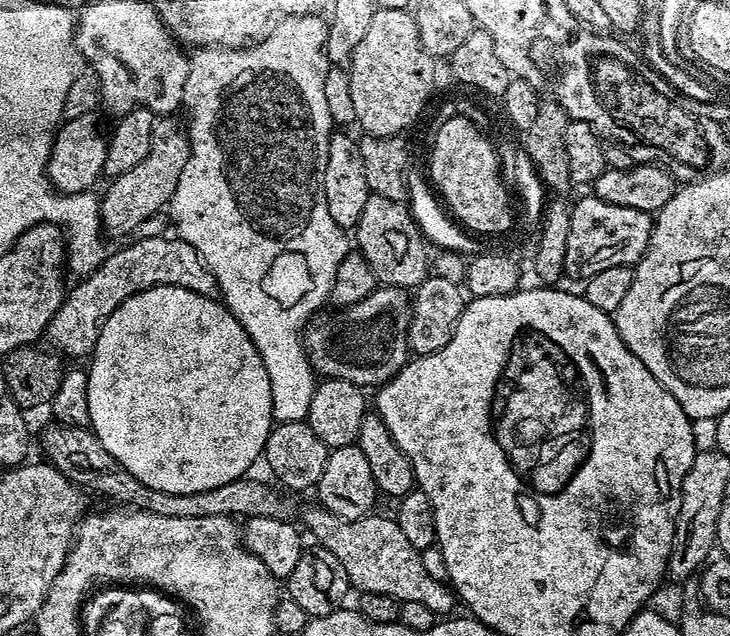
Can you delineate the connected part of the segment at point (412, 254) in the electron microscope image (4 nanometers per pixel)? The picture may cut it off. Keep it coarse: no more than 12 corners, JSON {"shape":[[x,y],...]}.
{"shape":[[369,195],[354,244],[381,285],[415,290],[430,244],[407,203]]}

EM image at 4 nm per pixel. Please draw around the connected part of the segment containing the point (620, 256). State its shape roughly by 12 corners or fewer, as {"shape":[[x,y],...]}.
{"shape":[[602,202],[570,208],[565,273],[583,282],[639,264],[653,213]]}

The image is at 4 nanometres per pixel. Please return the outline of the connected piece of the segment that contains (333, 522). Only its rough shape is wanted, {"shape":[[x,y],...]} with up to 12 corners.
{"shape":[[304,512],[357,593],[449,615],[458,597],[426,574],[391,515]]}

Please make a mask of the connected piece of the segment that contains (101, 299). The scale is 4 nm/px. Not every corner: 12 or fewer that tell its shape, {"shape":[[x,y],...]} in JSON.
{"shape":[[144,236],[101,259],[50,318],[46,344],[91,357],[126,298],[158,286],[215,297],[185,240]]}

